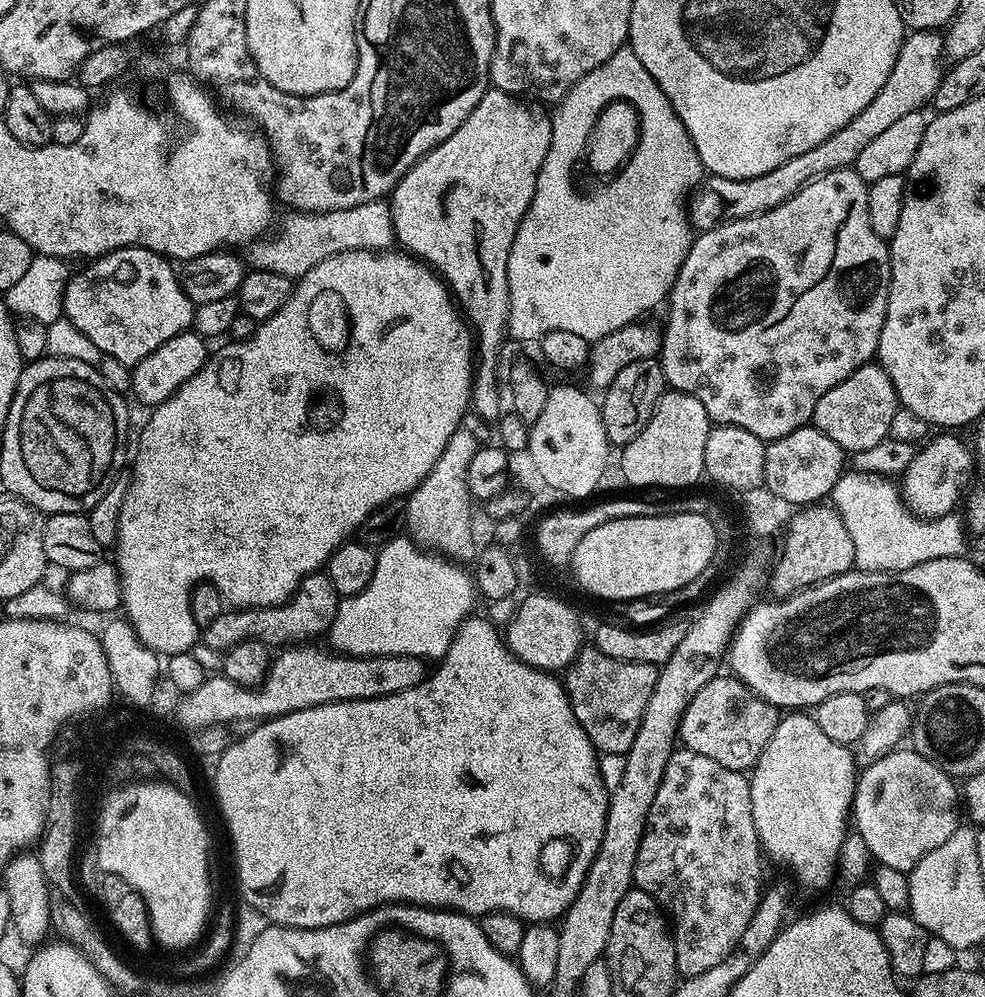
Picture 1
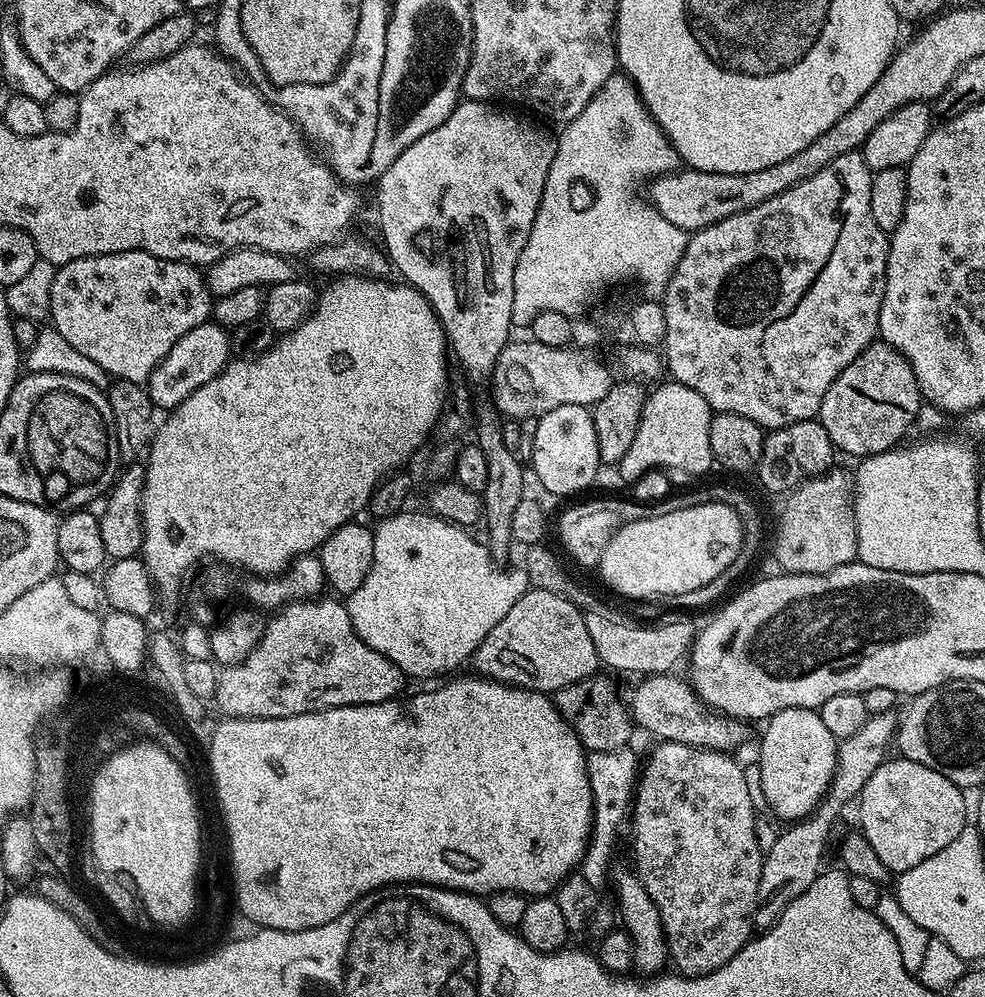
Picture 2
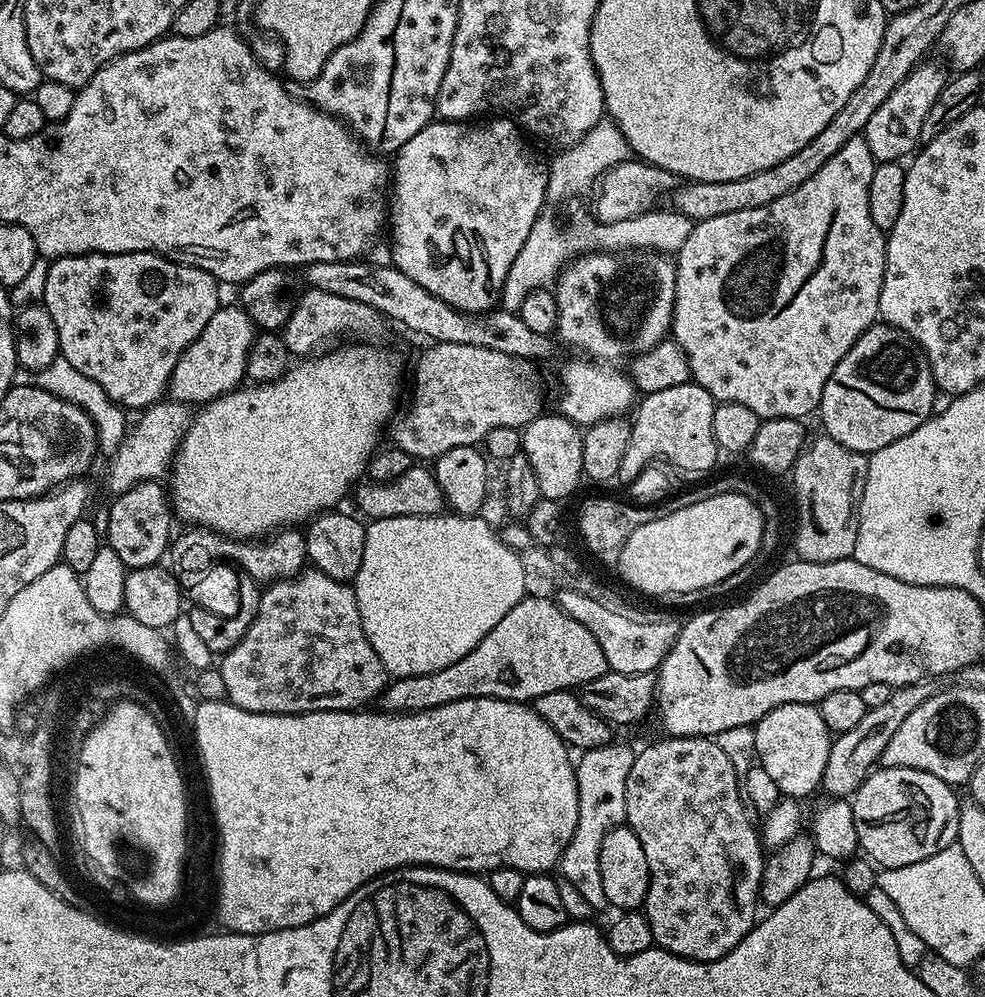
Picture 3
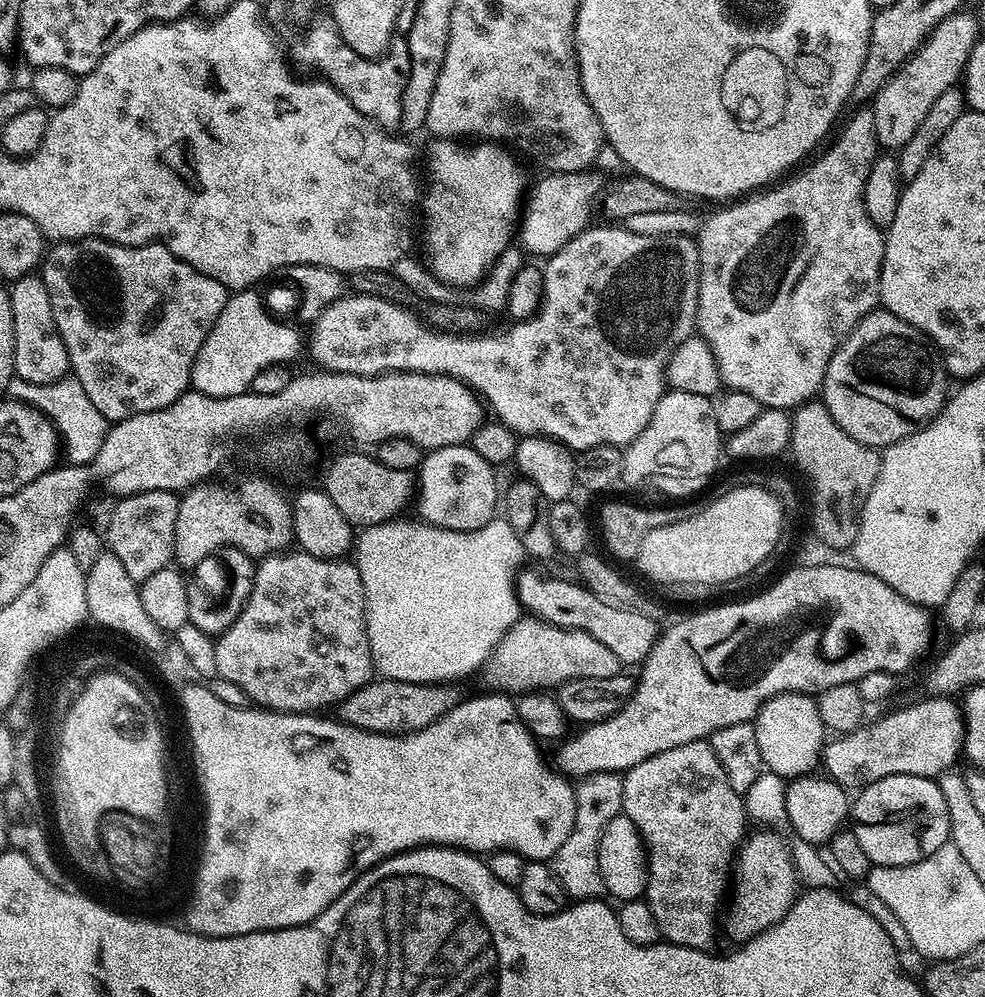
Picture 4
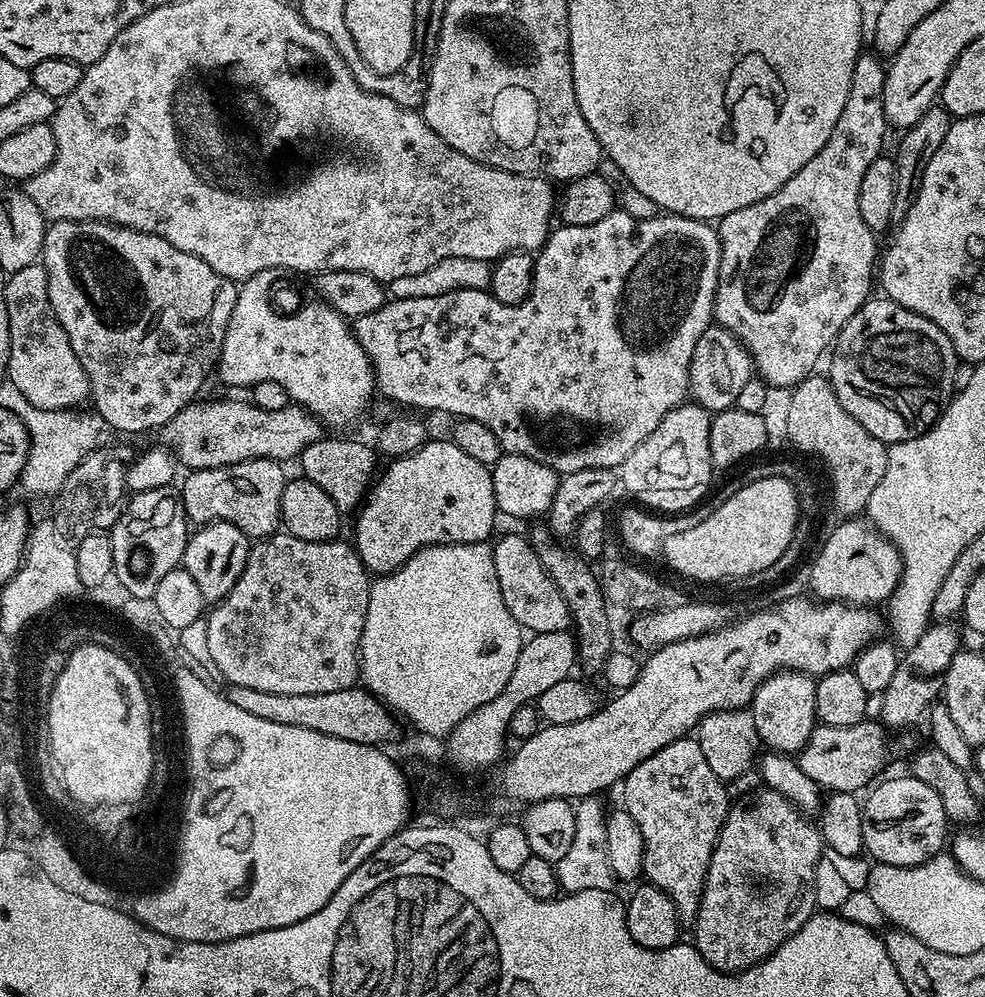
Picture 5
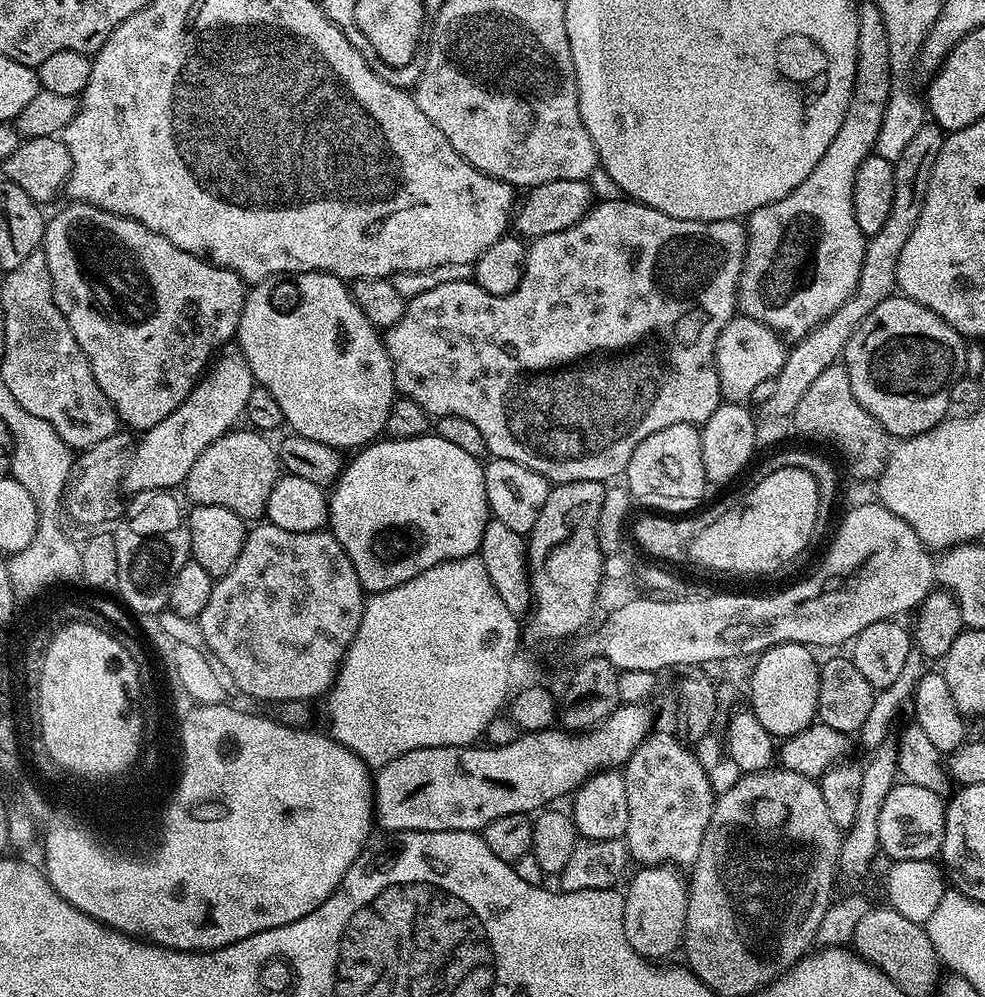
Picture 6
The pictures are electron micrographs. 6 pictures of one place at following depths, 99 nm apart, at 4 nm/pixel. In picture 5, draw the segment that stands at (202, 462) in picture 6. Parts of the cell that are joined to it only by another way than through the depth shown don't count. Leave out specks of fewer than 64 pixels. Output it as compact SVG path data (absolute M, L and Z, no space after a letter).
M254 458L210 470L192 470L184 480L184 513L193 525L225 520L238 526L249 538L271 536L281 527L282 490L286 483L285 465L279 460Z

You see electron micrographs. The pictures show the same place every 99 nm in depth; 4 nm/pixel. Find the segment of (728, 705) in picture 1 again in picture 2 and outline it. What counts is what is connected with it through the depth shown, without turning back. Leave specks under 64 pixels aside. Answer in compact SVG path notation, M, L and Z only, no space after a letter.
M657 674L644 676L641 684L632 692L632 700L627 701L628 711L632 713L632 722L637 729L645 728L657 741L682 742L686 746L705 748L715 752L735 753L735 748L748 736L749 725L725 714L713 711L701 703L700 697L693 692L687 679L679 680L676 674Z

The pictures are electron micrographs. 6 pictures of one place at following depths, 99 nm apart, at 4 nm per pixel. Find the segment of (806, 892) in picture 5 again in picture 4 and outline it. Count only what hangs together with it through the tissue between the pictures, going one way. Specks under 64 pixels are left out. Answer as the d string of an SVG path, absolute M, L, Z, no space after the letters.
M758 830L747 837L741 843L739 852L736 853L734 867L730 877L730 895L726 900L726 911L722 916L722 932L733 940L733 945L739 946L748 940L753 940L758 934L762 934L770 926L774 926L792 908L802 885L796 875L794 862L792 861L792 849L789 841L783 840L776 830Z

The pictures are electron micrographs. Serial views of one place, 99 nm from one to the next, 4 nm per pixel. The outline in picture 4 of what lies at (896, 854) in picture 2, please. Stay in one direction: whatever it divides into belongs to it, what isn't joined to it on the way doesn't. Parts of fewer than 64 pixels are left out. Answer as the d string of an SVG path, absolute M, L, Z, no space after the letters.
M898 774L897 776L887 776L873 784L867 784L867 786L859 789L859 791L855 793L854 799L851 801L850 820L851 823L856 823L856 825L851 825L851 832L857 836L859 845L862 846L863 850L866 850L866 856L873 865L906 866L907 864L913 864L922 858L926 858L930 854L934 854L934 850L938 850L938 846L947 844L950 840L948 835L948 831L950 830L950 818L946 810L946 798L942 798L942 790L940 789L939 783L937 783L935 779L926 776L907 776L906 774Z

